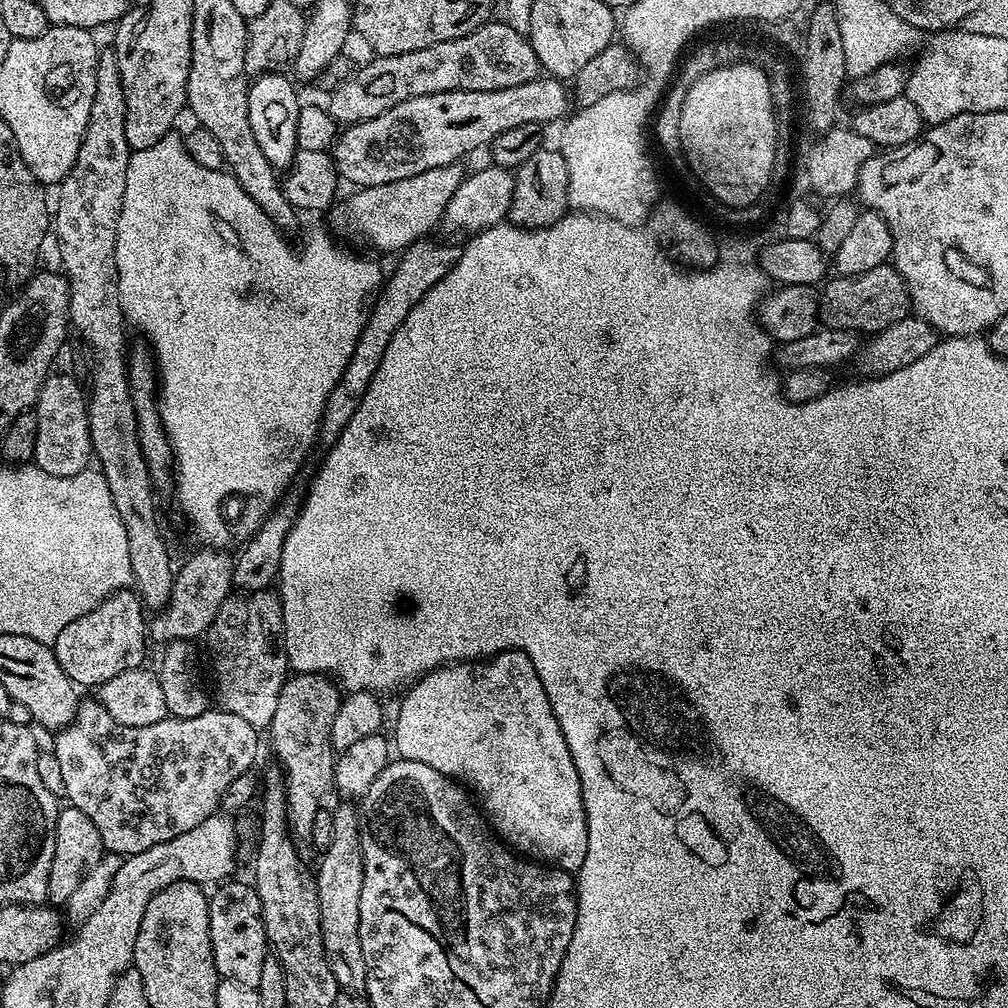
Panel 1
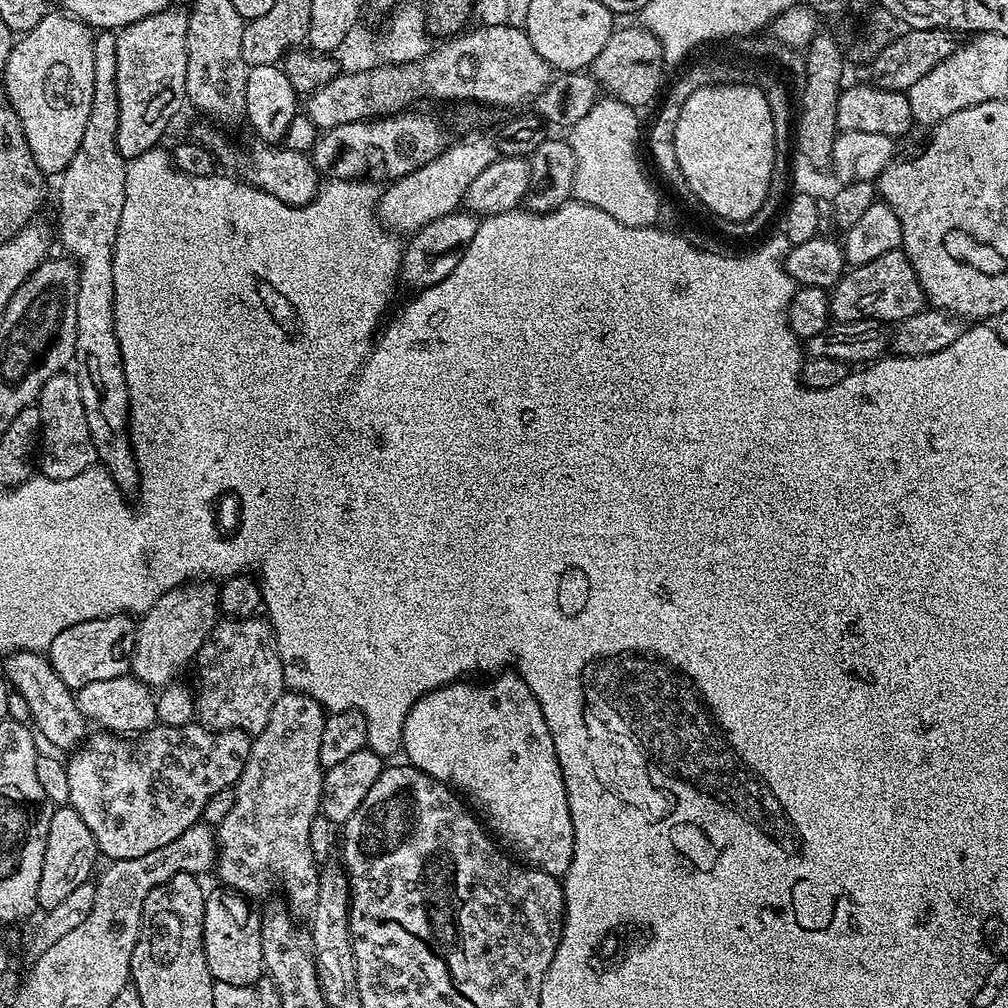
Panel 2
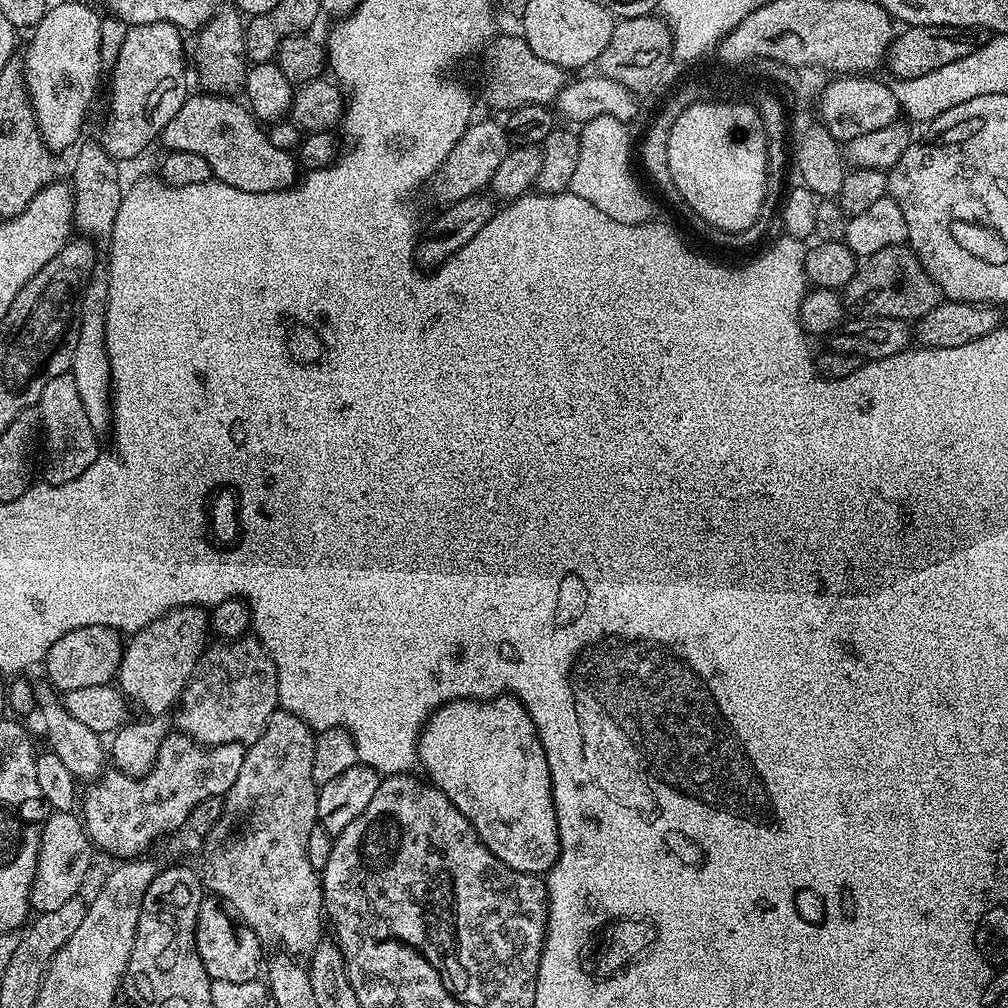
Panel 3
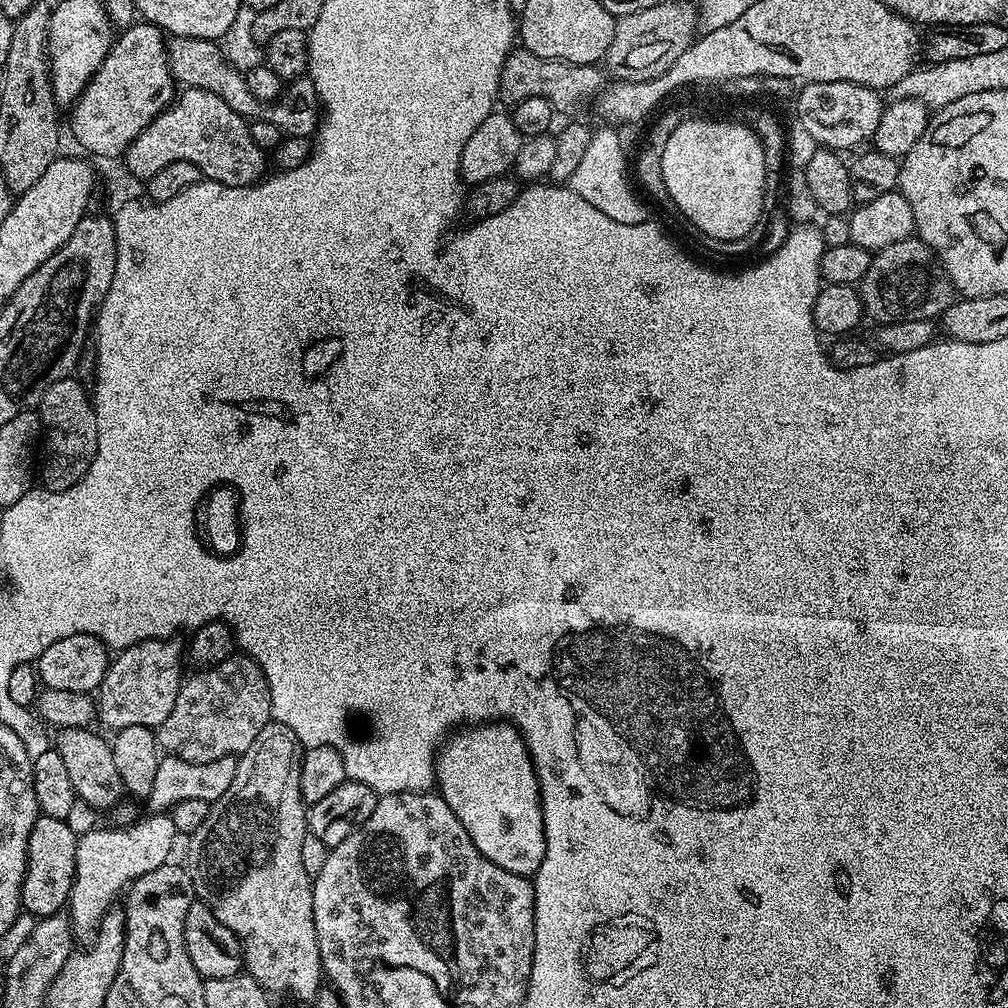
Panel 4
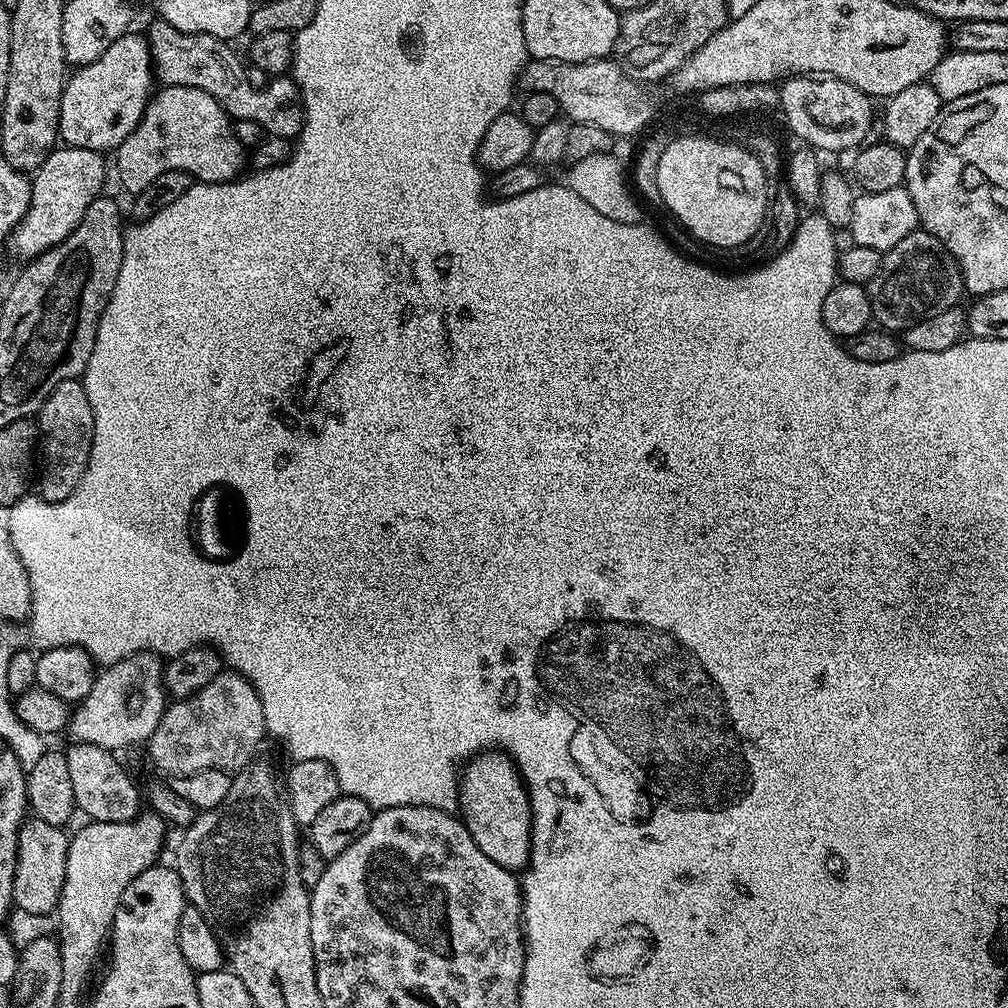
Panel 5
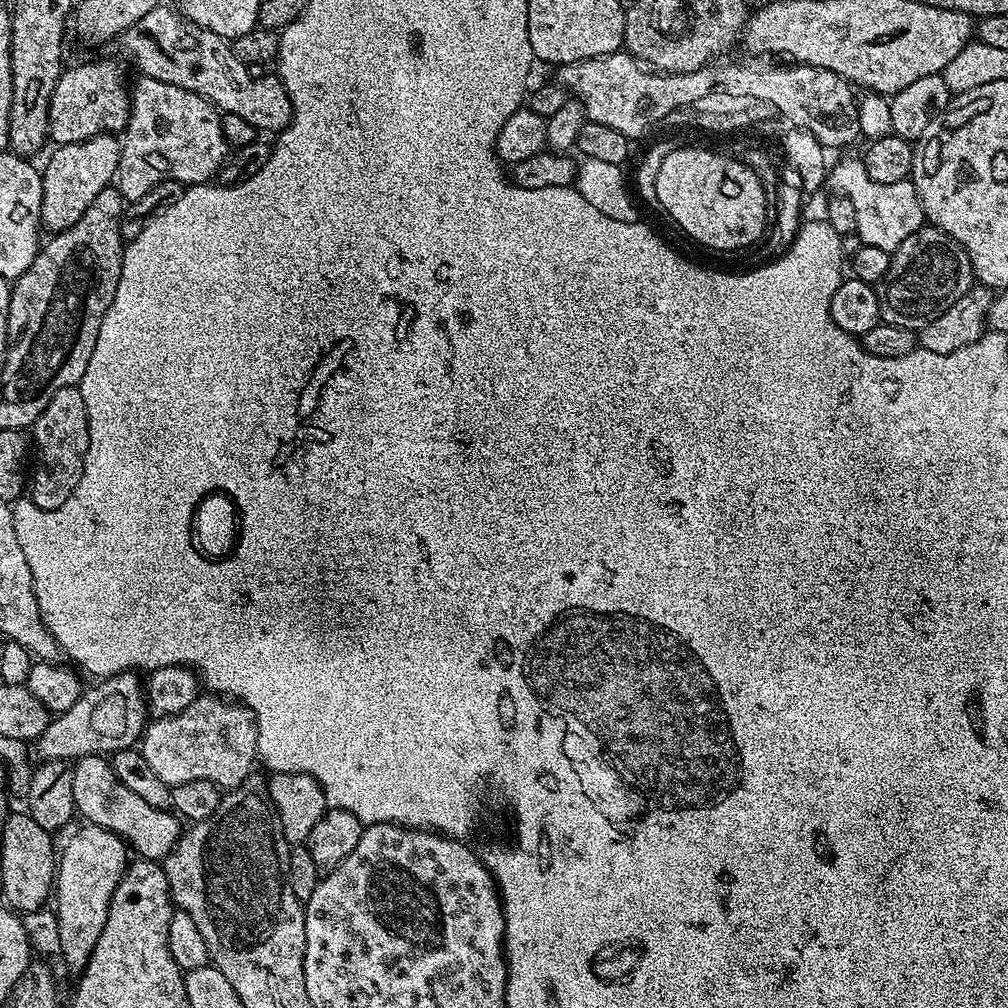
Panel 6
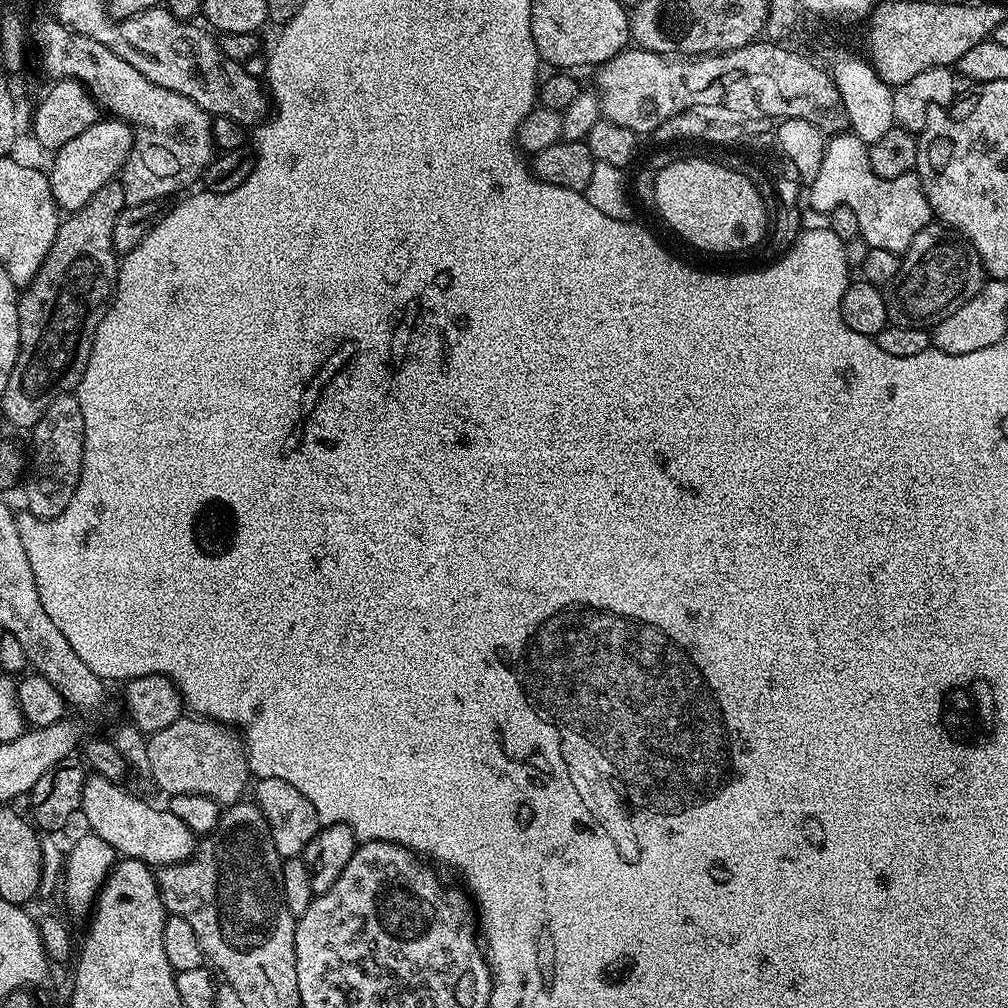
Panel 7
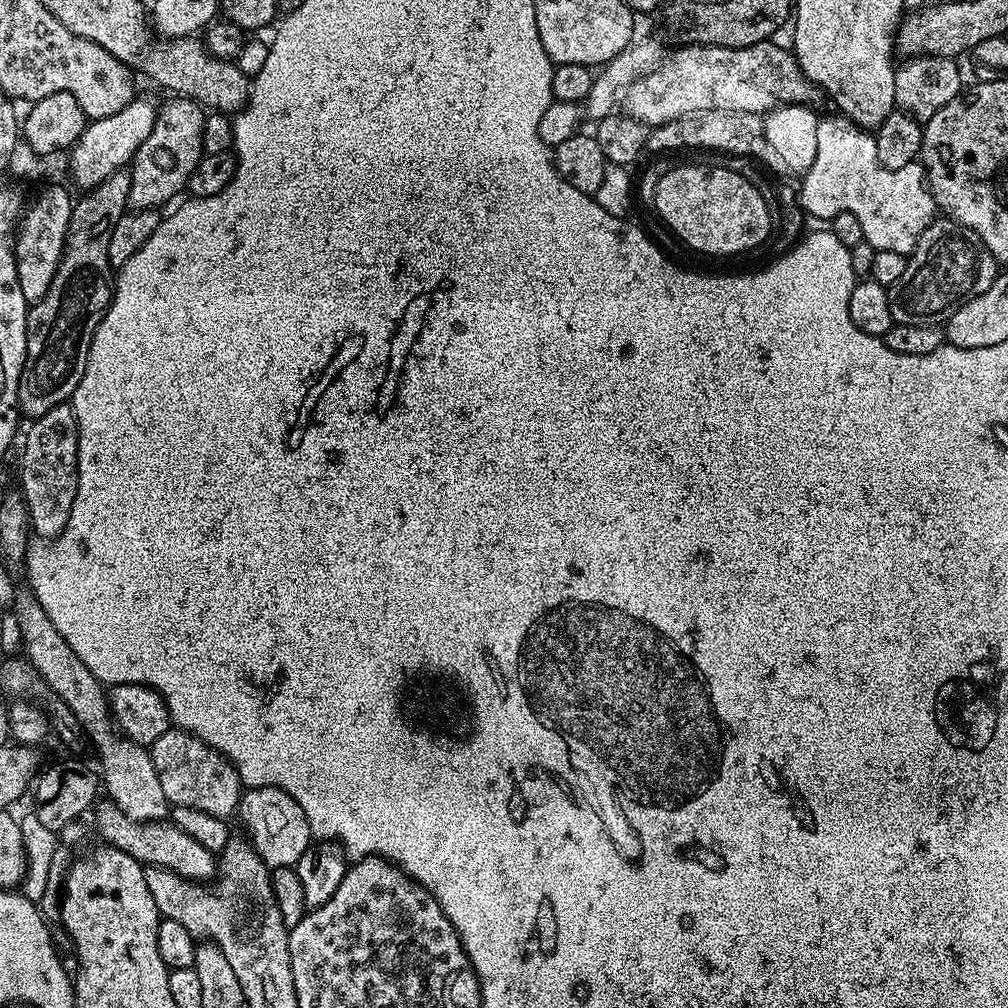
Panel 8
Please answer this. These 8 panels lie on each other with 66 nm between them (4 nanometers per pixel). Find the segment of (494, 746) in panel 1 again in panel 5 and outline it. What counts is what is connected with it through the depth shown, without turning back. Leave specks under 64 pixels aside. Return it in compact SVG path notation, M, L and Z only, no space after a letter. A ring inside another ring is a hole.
M481 750L463 765L458 780L458 812L478 850L482 850L490 862L498 862L498 866L509 870L520 870L527 865L532 853L532 807L528 801L527 787L520 778L520 769L507 752Z

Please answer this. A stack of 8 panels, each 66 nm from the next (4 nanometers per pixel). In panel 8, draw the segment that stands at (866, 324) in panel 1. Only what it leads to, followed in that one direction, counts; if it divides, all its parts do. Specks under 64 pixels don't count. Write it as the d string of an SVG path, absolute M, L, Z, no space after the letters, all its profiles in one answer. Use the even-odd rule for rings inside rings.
M937 218L918 238L908 256L902 278L888 289L890 314L897 324L943 325L964 305L965 300L982 294L998 275L996 259L968 228L947 218Z

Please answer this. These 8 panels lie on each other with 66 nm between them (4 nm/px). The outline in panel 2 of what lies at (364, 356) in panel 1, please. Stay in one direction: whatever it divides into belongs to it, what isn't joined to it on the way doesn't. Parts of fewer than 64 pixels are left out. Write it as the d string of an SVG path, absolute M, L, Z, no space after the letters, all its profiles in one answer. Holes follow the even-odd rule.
M457 210L442 214L442 218L434 218L434 222L426 222L426 226L411 233L407 237L408 244L406 240L400 253L400 280L403 287L405 284L411 290L419 290L442 282L442 278L454 270L460 253L470 246L470 242L474 242L480 221L481 217L472 211Z

